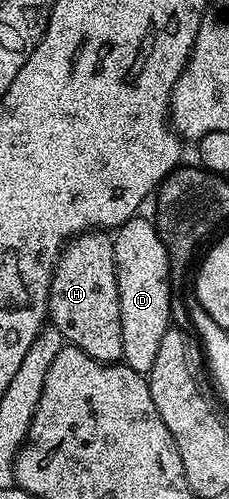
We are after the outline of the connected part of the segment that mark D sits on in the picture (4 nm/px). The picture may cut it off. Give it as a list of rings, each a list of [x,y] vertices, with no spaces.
[[[145,215],[133,216],[113,233],[114,263],[118,274],[120,294],[120,322],[124,334],[122,360],[132,370],[149,374],[156,363],[156,353],[160,351],[160,338],[172,326],[170,320],[170,256],[158,233],[158,225],[153,219],[145,220]]]

